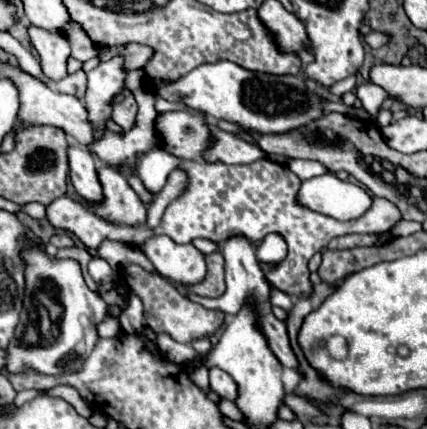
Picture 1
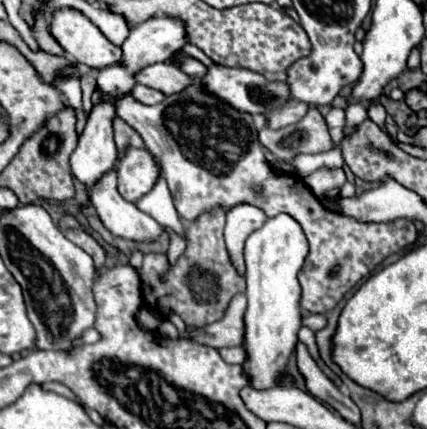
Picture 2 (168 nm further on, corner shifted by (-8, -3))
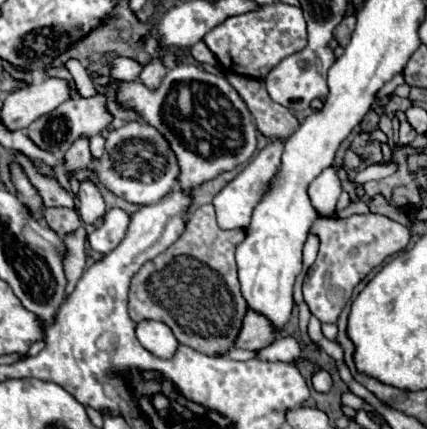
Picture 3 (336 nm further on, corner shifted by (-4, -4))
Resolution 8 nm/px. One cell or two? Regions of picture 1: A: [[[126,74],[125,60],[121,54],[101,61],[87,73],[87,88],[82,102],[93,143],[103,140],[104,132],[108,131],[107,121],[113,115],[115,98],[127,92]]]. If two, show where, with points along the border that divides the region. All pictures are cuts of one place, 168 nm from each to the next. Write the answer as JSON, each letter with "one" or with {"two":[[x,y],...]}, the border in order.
{"A":"one"}

